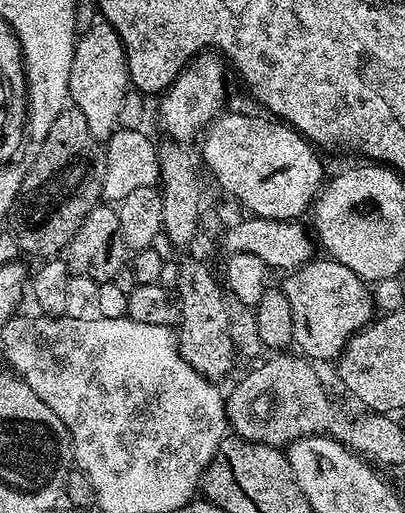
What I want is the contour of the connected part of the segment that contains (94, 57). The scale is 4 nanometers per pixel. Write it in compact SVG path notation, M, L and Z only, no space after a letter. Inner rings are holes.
M98 21L76 41L68 86L71 106L78 108L82 117L86 117L86 125L90 125L90 133L94 133L96 139L107 141L121 126L120 114L129 94L130 76L124 43L109 23Z

